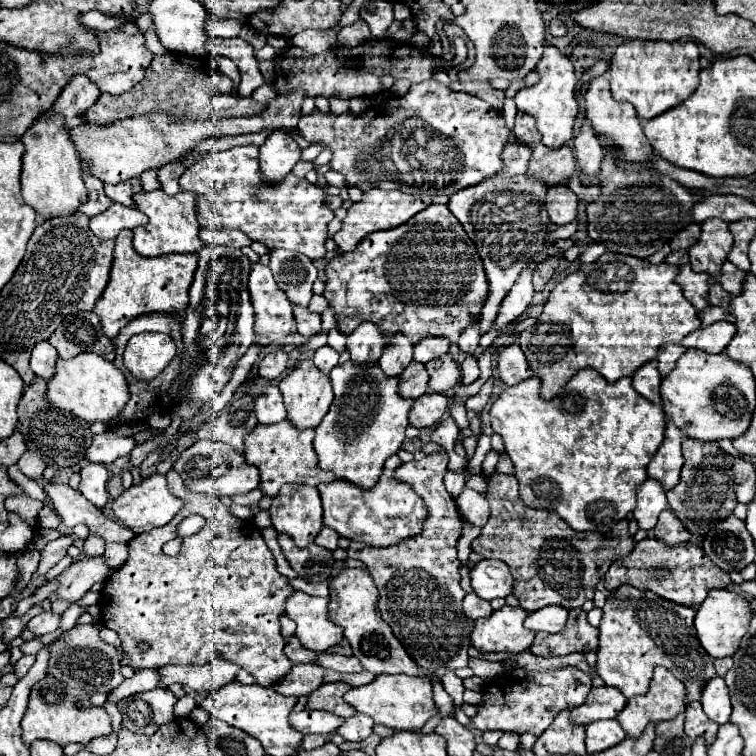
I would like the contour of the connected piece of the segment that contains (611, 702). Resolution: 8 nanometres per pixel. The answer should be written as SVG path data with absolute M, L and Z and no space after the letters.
M598 687L590 689L584 705L572 711L570 721L578 725L588 725L598 719L614 719L626 707L626 697L618 693L614 687Z

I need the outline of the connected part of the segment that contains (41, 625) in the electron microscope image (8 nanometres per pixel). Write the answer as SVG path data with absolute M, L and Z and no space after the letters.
M44 611L44 613L40 613L28 621L28 629L34 635L46 635L46 633L56 631L60 627L60 621L62 621L62 615L52 613L52 611Z

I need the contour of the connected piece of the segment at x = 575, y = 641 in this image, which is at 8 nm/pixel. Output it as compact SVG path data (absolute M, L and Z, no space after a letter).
M584 619L584 633L566 633L566 631L554 635L536 633L530 651L542 657L552 657L552 655L568 655L574 651L596 651L596 647L598 647L598 629L594 629Z

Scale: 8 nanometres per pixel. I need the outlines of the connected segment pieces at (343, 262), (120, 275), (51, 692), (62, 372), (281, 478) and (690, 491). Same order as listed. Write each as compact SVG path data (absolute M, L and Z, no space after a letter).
M428 205L424 211L414 215L410 221L390 229L376 231L358 243L350 253L340 253L326 265L326 289L324 297L336 311L336 323L342 333L354 331L358 323L372 321L384 335L402 331L410 337L410 343L418 343L424 337L446 337L450 343L458 341L458 331L466 323L470 311L478 311L478 303L488 295L486 273L482 259L472 239L468 239L464 227L450 215L446 205Z
M124 229L116 237L110 281L94 305L106 337L114 337L126 323L144 313L180 313L188 307L188 289L198 265L198 253L170 253L162 257L142 257L132 247L132 231Z
M46 675L42 681L34 685L28 711L22 719L22 739L26 745L30 745L36 739L48 739L60 745L88 743L94 737L110 735L110 733L112 733L110 715L102 707L92 705L90 695L86 691L72 689L66 683L54 679L52 675Z
M78 353L72 359L58 357L56 373L48 381L46 395L54 407L70 411L88 423L112 419L130 399L124 373L112 361L106 361L96 353Z
M284 419L274 425L256 425L250 435L246 437L244 457L248 463L256 465L260 469L260 489L274 497L278 495L280 487L286 483L306 483L306 485L318 485L334 481L336 475L332 471L324 471L318 465L318 455L312 447L314 429L296 429L290 419Z
M688 439L682 443L684 467L680 473L680 483L668 491L668 505L676 513L676 517L692 531L692 535L704 535L718 523L718 519L726 519L734 511L736 495L732 489L732 463L730 459L714 445L696 439Z

